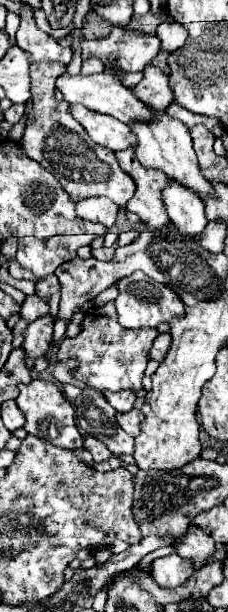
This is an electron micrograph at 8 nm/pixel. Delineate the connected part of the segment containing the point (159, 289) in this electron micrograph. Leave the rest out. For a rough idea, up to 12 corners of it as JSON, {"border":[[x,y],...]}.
{"border":[[144,272],[118,282],[118,322],[158,328],[186,314],[182,300]]}

